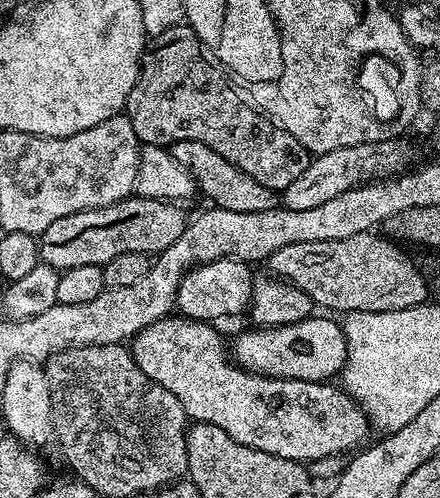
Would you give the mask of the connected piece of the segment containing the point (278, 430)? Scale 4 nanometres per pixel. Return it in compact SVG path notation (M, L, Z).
M166 317L147 325L147 329L133 336L131 350L139 369L143 369L143 373L147 373L151 381L163 385L167 393L175 393L190 420L219 425L223 433L235 437L235 441L243 445L251 445L251 449L263 449L263 453L275 453L279 457L287 457L306 465L312 464L314 459L344 456L344 451L356 452L366 442L364 439L371 432L369 417L361 408L360 402L350 397L340 386L329 381L312 383L255 375L235 365L227 350L227 343L221 340L221 335L213 328L216 326L212 322L173 318Z

